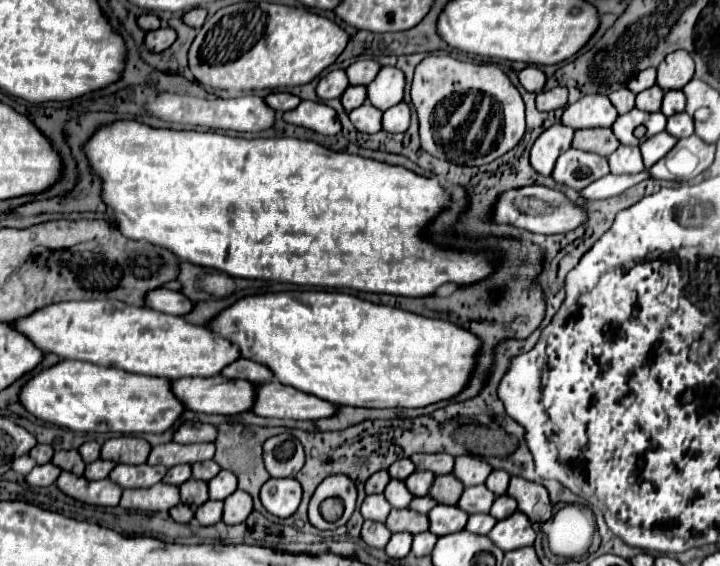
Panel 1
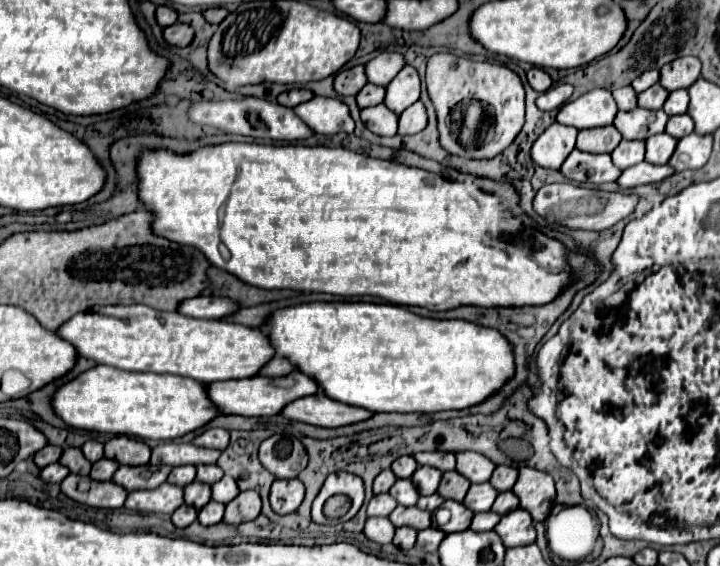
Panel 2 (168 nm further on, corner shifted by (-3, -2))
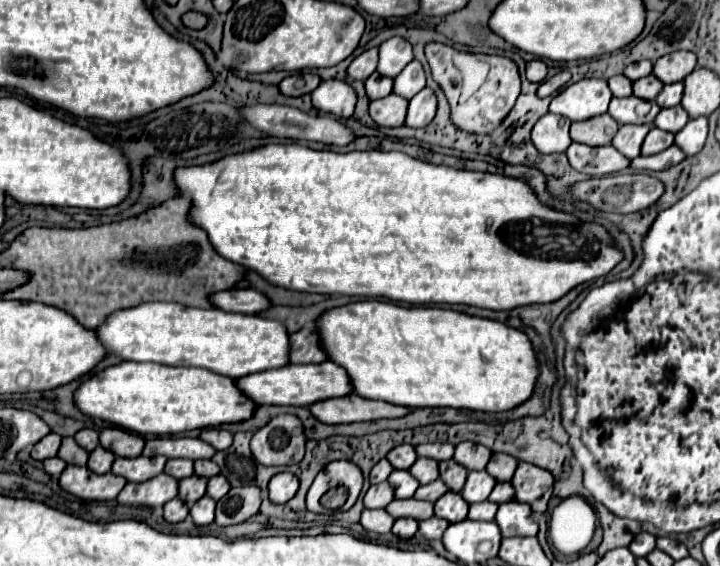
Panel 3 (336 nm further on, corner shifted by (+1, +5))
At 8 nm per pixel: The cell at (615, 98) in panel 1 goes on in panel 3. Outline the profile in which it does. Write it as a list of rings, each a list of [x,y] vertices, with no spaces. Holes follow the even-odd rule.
[[[623,74],[613,76],[607,82],[609,82],[609,88],[611,88],[613,96],[617,96],[617,98],[627,98],[627,96],[633,94],[633,82],[629,78],[625,78]]]

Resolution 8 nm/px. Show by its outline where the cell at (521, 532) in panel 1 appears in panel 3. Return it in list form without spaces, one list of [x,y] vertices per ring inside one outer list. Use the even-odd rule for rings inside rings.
[[[515,500],[499,504],[495,522],[497,522],[503,538],[535,536],[537,534],[537,524],[531,518],[529,504],[521,504],[521,502],[515,502]]]

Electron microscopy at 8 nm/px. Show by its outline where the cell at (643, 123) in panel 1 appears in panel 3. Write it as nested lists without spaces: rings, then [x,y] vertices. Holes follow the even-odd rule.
[[[637,96],[613,98],[609,108],[617,124],[653,124],[657,112],[661,110],[657,102],[641,100]]]

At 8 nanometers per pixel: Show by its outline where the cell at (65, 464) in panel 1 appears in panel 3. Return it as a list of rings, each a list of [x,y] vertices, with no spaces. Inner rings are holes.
[[[63,438],[63,444],[57,452],[59,458],[63,458],[67,464],[75,464],[75,466],[85,466],[87,464],[87,452],[77,446],[77,442],[73,438]]]

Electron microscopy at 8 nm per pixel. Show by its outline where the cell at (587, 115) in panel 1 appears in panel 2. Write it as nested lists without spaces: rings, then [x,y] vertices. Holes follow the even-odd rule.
[[[593,89],[575,101],[565,103],[557,113],[557,123],[573,125],[577,129],[591,129],[611,125],[617,113],[615,99],[605,89]]]

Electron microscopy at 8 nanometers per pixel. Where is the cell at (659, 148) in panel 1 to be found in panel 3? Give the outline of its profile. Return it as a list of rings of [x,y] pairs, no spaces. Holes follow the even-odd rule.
[[[653,126],[651,130],[649,130],[649,134],[647,134],[647,138],[645,138],[645,142],[643,142],[643,150],[641,150],[641,154],[659,154],[659,152],[663,152],[663,150],[667,150],[669,146],[673,144],[673,134],[669,134],[669,132],[665,132],[665,130],[659,130],[657,126]]]

